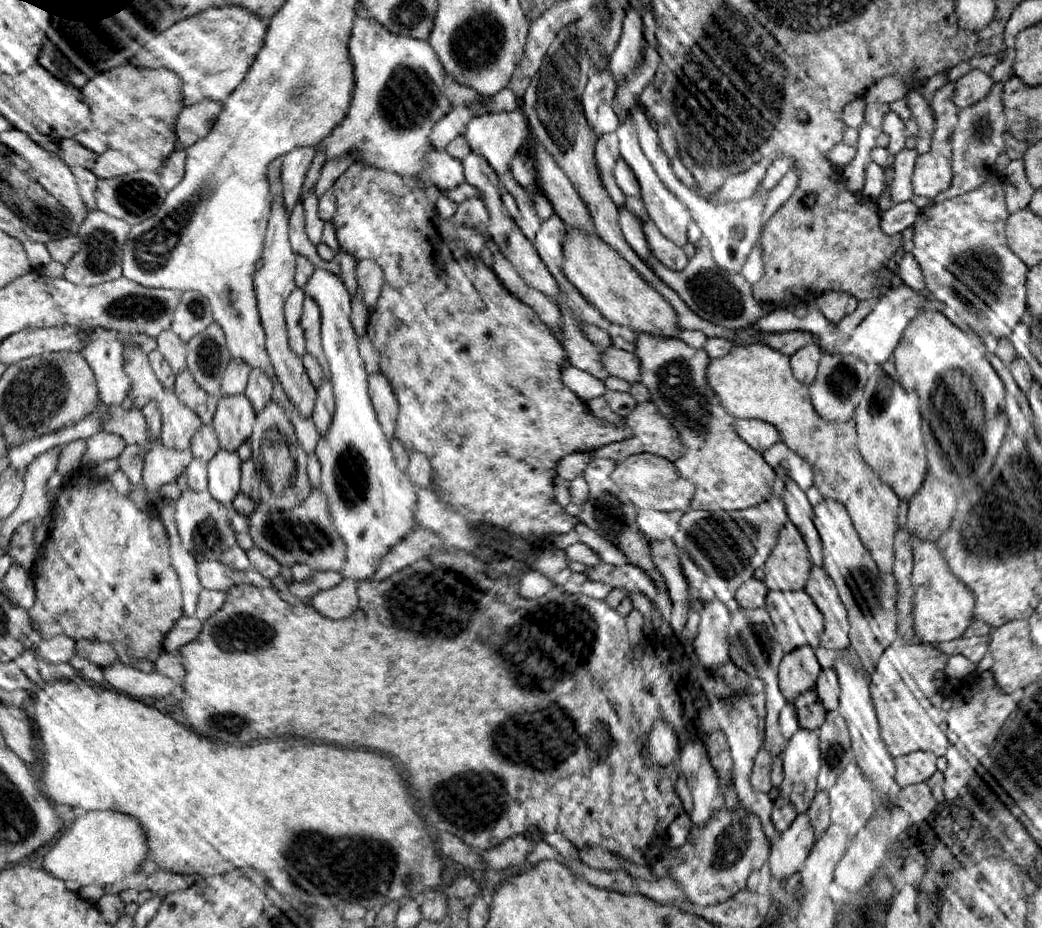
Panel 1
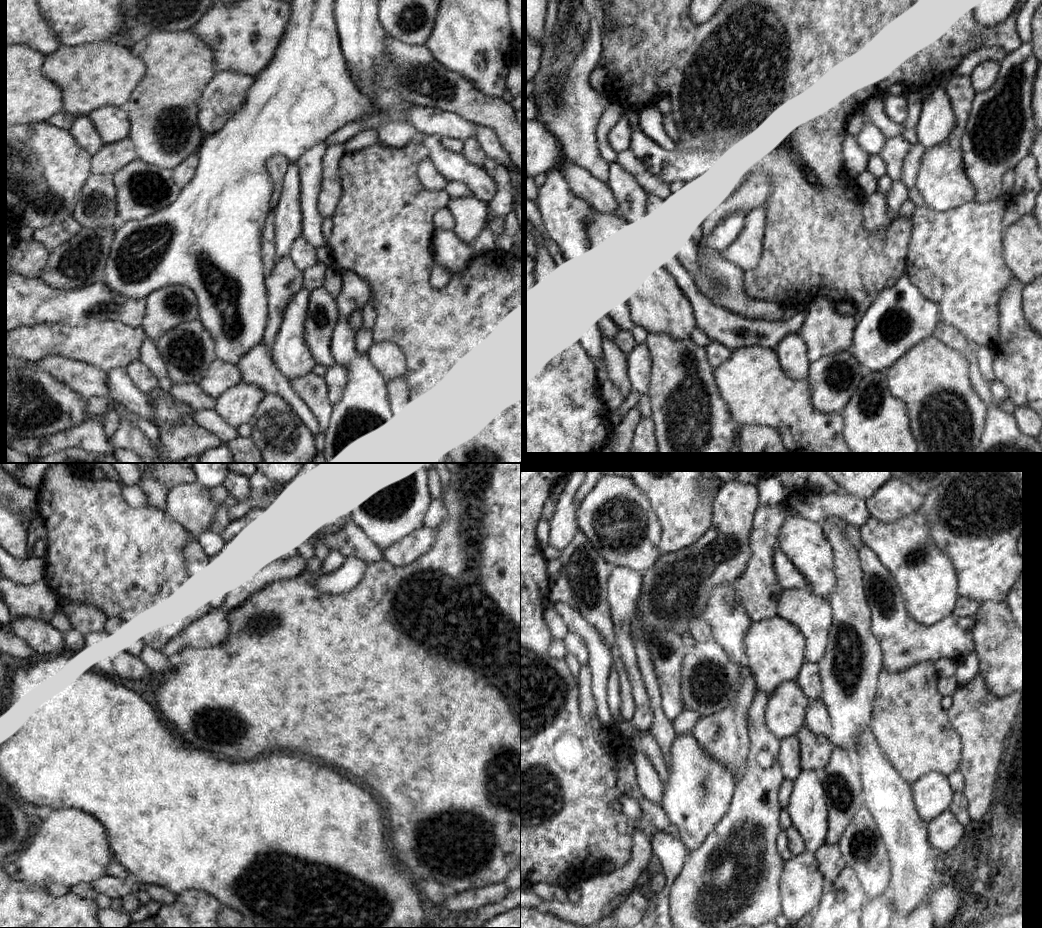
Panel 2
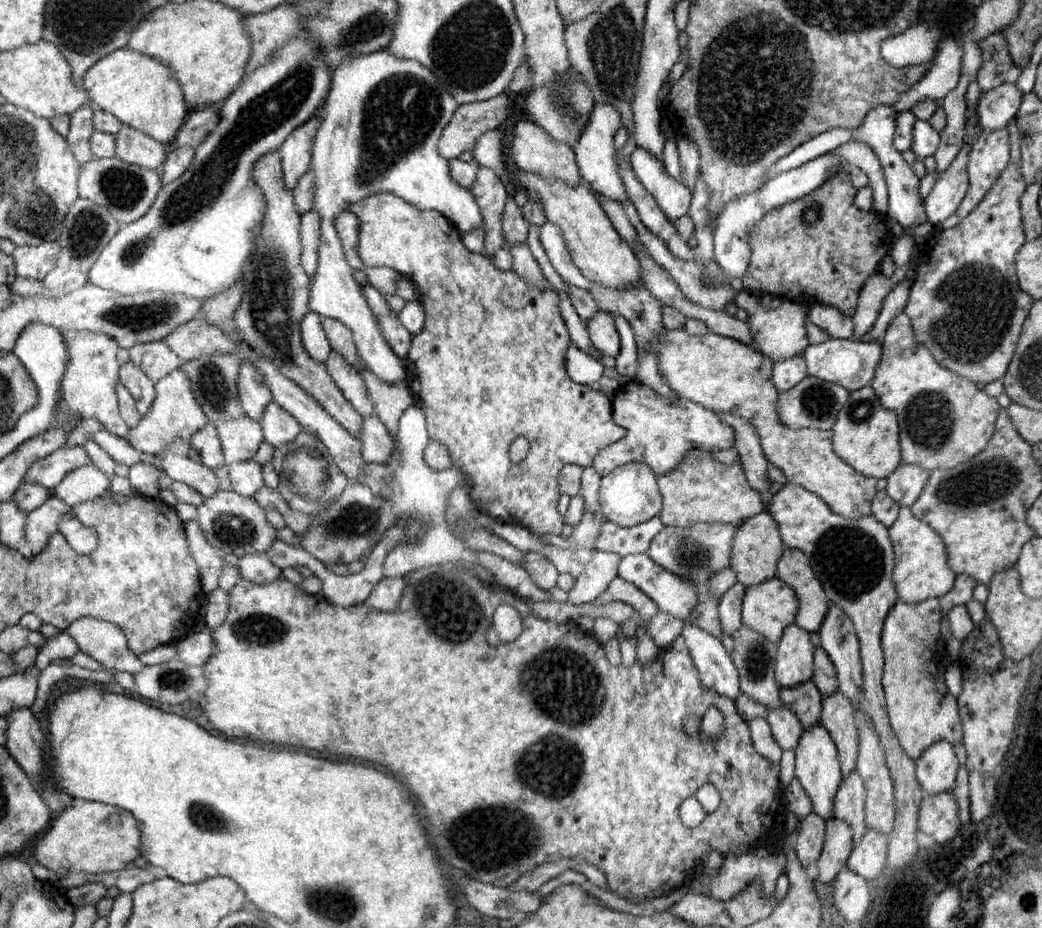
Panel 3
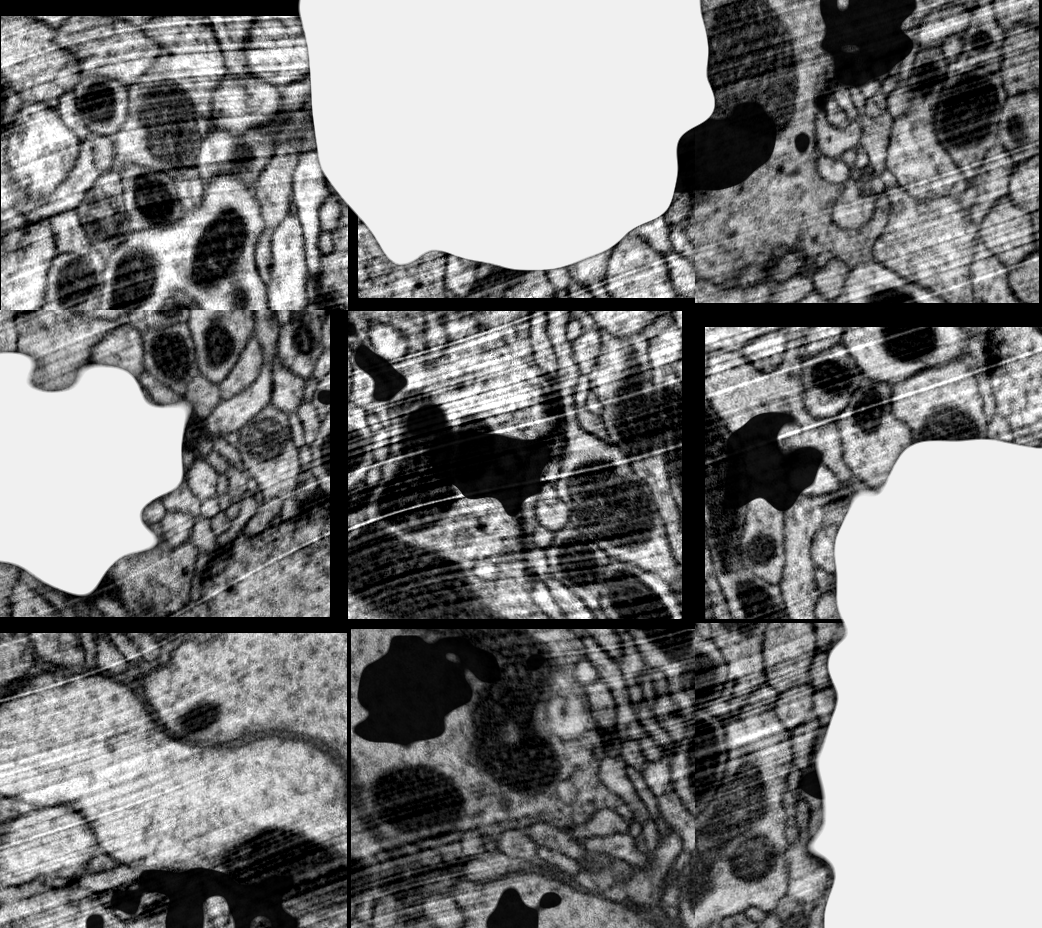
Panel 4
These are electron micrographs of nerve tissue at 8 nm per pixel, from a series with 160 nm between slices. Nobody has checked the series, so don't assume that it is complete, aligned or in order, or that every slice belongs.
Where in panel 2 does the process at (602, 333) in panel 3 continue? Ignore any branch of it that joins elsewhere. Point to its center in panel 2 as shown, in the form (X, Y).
(639, 359)

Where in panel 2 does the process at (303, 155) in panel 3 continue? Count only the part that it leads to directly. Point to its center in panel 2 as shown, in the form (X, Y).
(287, 212)

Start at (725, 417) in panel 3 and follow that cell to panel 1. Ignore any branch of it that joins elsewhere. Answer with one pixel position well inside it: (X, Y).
(800, 511)

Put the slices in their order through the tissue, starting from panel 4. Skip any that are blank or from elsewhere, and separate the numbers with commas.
4, 2, 1, 3

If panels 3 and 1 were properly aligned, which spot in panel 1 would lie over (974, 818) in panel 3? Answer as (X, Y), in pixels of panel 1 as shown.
(940, 799)

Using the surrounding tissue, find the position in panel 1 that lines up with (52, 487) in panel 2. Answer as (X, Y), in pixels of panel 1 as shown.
(63, 489)

